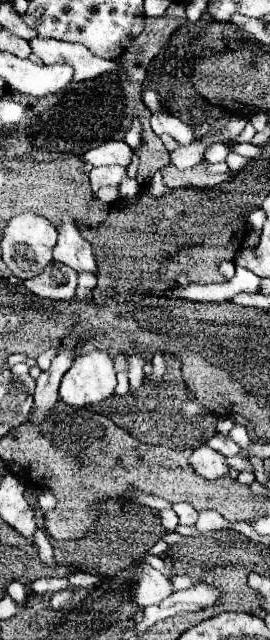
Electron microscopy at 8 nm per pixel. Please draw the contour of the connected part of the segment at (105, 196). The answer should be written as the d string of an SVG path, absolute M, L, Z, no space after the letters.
M103 186L98 190L96 196L103 203L112 204L119 198L119 190L115 186Z

